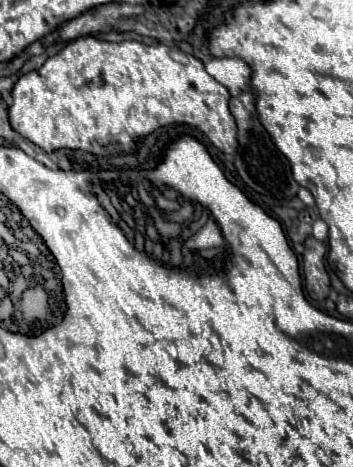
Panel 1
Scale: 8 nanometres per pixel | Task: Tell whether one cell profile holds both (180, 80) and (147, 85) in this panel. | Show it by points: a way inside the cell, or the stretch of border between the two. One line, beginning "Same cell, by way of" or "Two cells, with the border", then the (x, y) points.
Same cell, by way of (164, 84)

